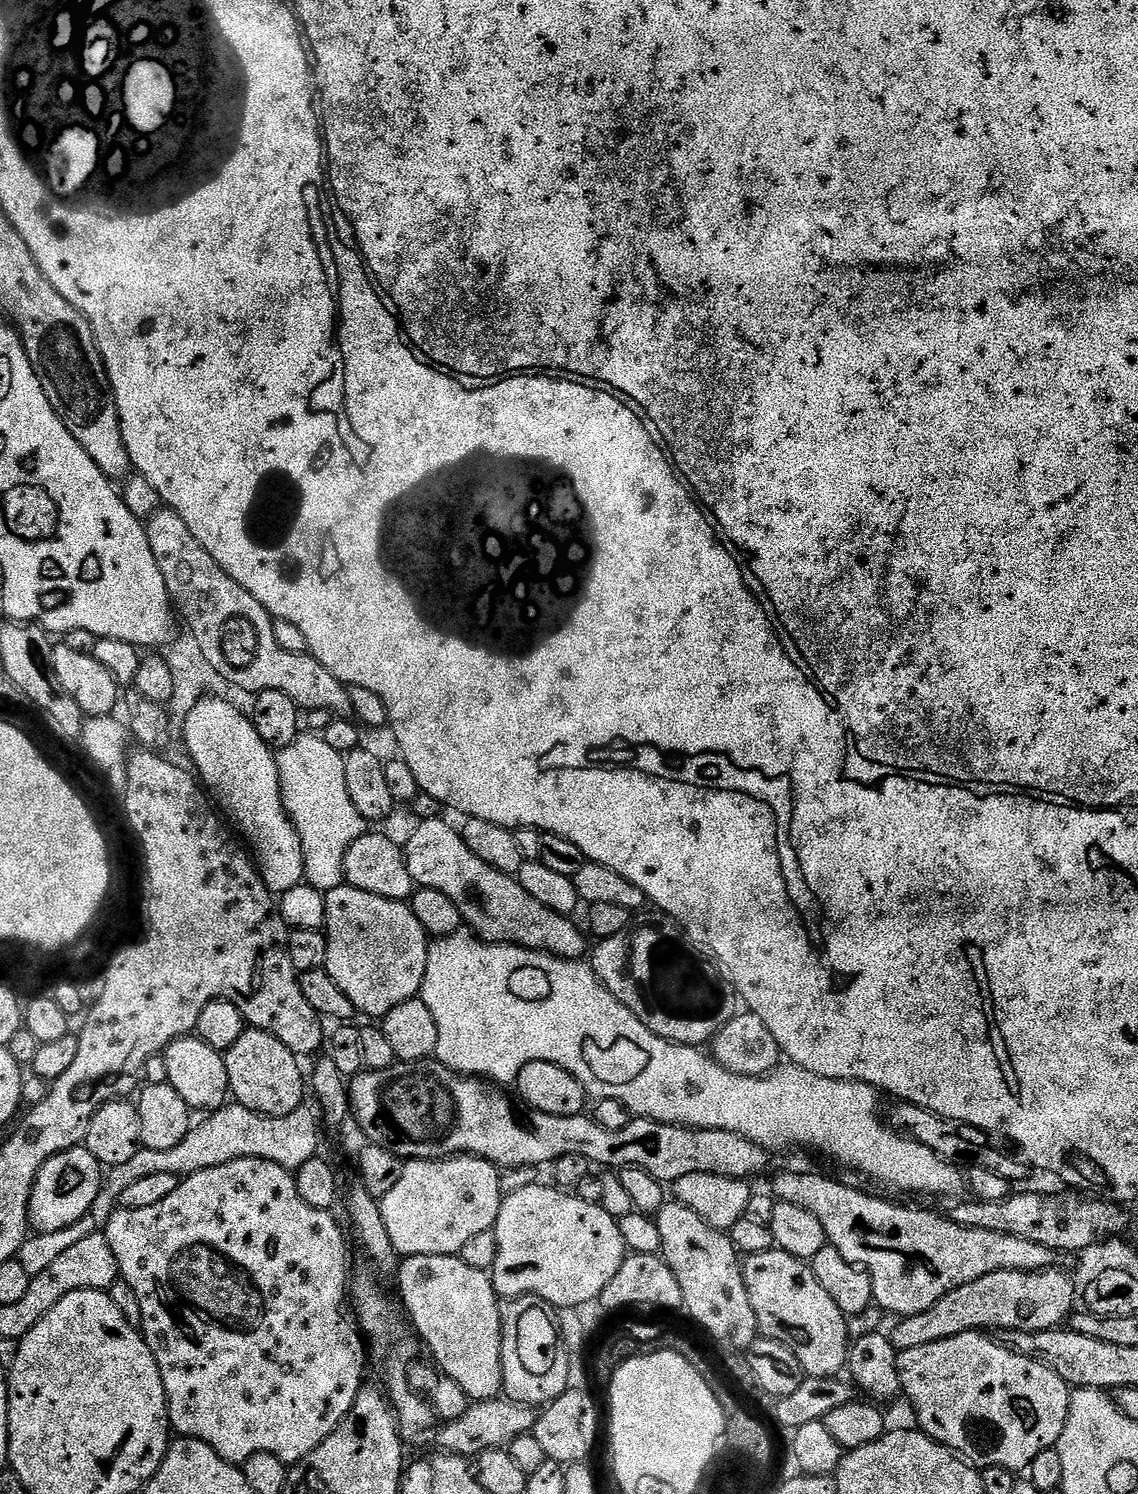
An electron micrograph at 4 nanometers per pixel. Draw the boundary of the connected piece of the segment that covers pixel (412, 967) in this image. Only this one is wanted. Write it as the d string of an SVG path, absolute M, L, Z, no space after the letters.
M347 882L341 883L340 887L332 888L327 892L324 901L326 902L326 918L324 919L323 931L326 933L328 939L326 970L330 974L330 978L334 978L334 982L338 982L338 986L341 987L342 992L346 994L346 998L350 998L350 1002L354 1002L357 1013L359 1013L361 1017L364 1015L382 1018L386 1014L390 1014L390 1010L394 1010L394 1006L402 1006L402 1002L417 999L420 995L422 982L426 978L426 958L428 957L430 935L426 929L423 928L421 922L418 922L418 918L412 913L411 907L403 900L387 900L378 894L372 894L366 890L351 888Z

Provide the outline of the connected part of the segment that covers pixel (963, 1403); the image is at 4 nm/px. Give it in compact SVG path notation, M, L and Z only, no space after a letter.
M983 1331L964 1332L942 1342L914 1346L896 1357L900 1387L916 1411L919 1431L943 1444L951 1452L971 1462L977 1469L1005 1468L1013 1474L1023 1473L1042 1454L1044 1448L1056 1448L1066 1426L1072 1392L1052 1367L1035 1355L1019 1356L991 1340Z

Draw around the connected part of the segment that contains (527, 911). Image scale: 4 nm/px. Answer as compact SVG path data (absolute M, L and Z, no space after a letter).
M444 818L421 819L417 824L420 825L413 830L412 837L409 838L408 844L406 843L408 869L412 875L413 885L420 888L433 888L446 894L451 902L457 904L457 908L463 916L463 923L475 935L489 942L507 942L534 948L558 956L562 960L578 960L589 951L590 944L584 941L585 933L583 931L580 933L576 929L572 918L542 906L542 902L538 902L530 894L526 894L519 879L513 878L509 873L494 870L494 866L490 866L482 858L478 858L478 854L464 841L463 835L457 829L455 832L444 821Z

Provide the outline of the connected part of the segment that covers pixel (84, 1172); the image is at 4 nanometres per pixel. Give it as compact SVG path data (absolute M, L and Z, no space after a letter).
M86 1146L68 1148L50 1157L32 1187L28 1214L36 1232L61 1232L91 1212L100 1193L102 1165Z

